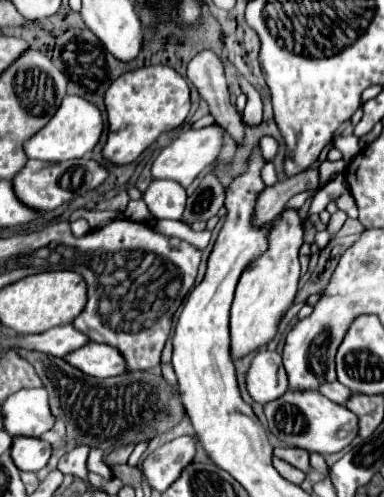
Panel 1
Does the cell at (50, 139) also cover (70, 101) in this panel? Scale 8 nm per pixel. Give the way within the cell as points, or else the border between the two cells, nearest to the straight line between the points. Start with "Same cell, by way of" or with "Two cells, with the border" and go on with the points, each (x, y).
Same cell, by way of (61, 136)

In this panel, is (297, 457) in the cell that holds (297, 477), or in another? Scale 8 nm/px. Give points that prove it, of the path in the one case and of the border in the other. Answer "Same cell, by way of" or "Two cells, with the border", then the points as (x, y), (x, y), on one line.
Two cells, with the border (275, 456), (287, 461), (290, 465), (301, 469), (307, 474)

